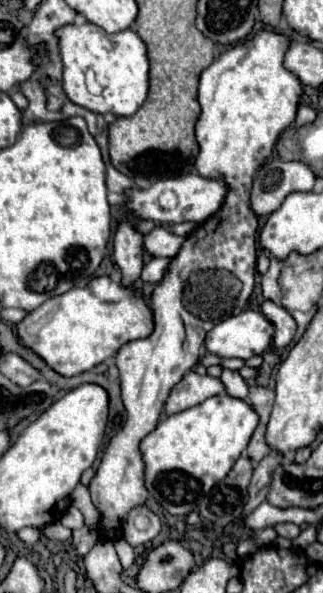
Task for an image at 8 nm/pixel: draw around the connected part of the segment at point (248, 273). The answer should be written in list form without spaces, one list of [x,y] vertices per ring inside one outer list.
[[[260,30],[252,38],[222,52],[200,76],[198,100],[202,114],[196,122],[196,138],[200,144],[196,168],[206,178],[224,176],[228,194],[222,208],[186,238],[182,252],[178,252],[168,274],[152,292],[154,332],[118,350],[116,366],[122,378],[120,386],[128,420],[110,440],[96,476],[88,486],[92,502],[102,512],[100,526],[106,530],[118,528],[130,508],[146,502],[146,466],[140,442],[156,428],[170,390],[198,364],[206,332],[222,318],[230,318],[248,306],[254,290],[254,240],[258,228],[258,218],[250,206],[252,176],[266,156],[270,156],[280,132],[292,124],[304,94],[300,78],[284,68],[288,46],[290,36]]]

